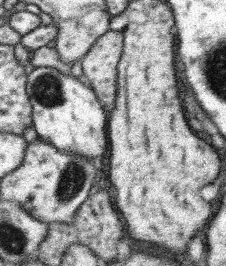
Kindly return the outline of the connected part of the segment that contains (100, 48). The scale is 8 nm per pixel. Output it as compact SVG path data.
M108 29L82 55L82 79L100 103L111 105L116 98L116 66L123 47L122 33Z

